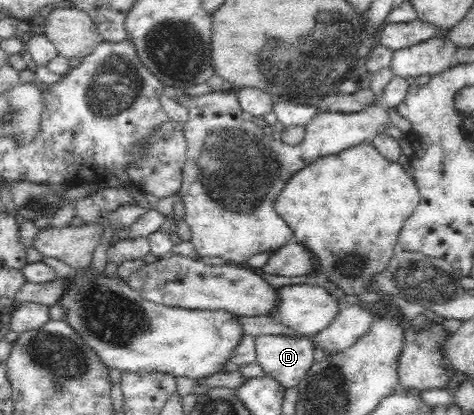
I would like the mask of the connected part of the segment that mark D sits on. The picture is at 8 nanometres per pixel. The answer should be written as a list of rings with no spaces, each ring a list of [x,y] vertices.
[[[288,335],[255,336],[255,351],[257,362],[266,375],[275,378],[284,388],[292,388],[306,376],[314,362],[314,345],[307,336],[292,337]]]

